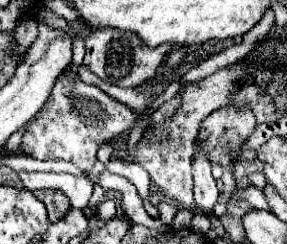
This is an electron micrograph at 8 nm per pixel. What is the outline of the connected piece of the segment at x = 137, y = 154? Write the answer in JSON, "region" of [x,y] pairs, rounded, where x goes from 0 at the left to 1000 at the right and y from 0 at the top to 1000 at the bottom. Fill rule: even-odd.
{"region":[[[780,279],[697,336],[648,352],[648,369],[627,369],[634,418],[599,484],[585,484],[557,508],[516,516],[460,623],[439,607],[439,582],[425,582],[425,598],[418,598],[418,574],[404,574],[390,639],[411,656],[432,656],[432,664],[488,672],[495,689],[509,689],[530,746],[551,762],[551,779],[578,811],[606,811],[627,836],[641,836],[648,852],[683,861],[676,803],[669,803],[669,639],[683,615],[676,574],[683,574],[683,549],[697,525],[697,500],[732,459],[787,434],[787,393],[801,393],[801,361],[815,361],[808,328],[829,328],[829,311],[843,311],[843,279]]]}

